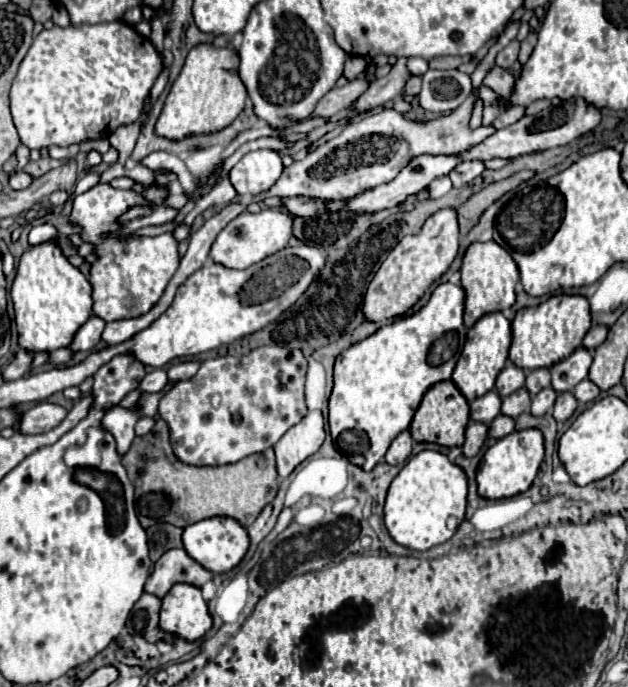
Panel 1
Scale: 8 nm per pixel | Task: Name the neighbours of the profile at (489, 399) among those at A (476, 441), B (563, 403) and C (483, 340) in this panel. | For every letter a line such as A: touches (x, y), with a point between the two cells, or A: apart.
A: touches (480, 422)
B: apart
C: touches (481, 395)

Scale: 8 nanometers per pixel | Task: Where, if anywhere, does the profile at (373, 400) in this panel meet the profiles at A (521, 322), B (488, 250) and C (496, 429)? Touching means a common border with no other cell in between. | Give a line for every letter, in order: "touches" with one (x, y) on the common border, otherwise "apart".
A: apart
B: touches (464, 306)
C: apart

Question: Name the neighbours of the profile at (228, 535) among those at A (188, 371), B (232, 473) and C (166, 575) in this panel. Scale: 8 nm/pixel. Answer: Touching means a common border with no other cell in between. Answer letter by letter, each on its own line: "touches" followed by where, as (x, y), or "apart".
A: apart
B: touches (216, 516)
C: touches (199, 562)

